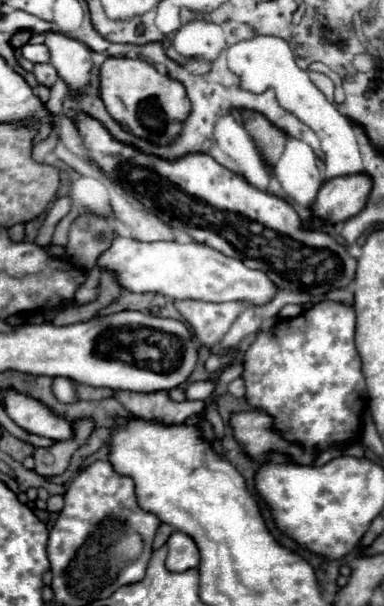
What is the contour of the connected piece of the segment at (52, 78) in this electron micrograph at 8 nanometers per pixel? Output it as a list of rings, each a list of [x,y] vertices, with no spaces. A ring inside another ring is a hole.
[[[44,63],[44,65],[34,65],[34,77],[38,81],[38,85],[46,85],[52,89],[52,85],[56,83],[58,75],[54,71],[54,67],[50,63]]]

